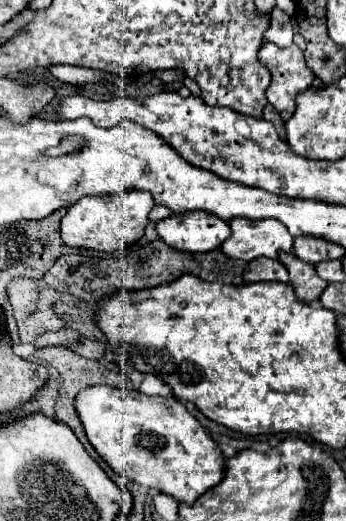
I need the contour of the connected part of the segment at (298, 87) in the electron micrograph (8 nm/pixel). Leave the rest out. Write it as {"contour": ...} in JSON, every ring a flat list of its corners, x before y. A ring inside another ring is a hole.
{"contour":[[264,44,258,52,258,60,272,74,272,82,266,90,268,104,272,104,280,114,292,114,296,96,310,88,314,80,312,70,304,62,302,50,296,44,288,48]]}

